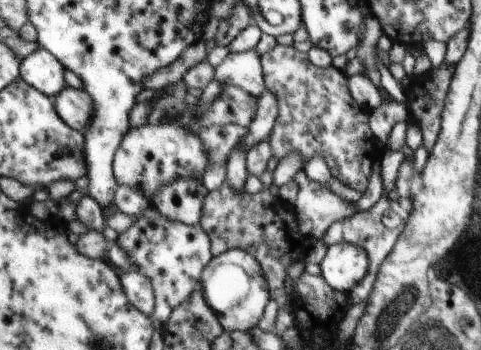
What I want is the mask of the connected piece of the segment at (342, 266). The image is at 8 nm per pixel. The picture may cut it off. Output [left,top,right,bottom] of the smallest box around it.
[320,243,369,292]

